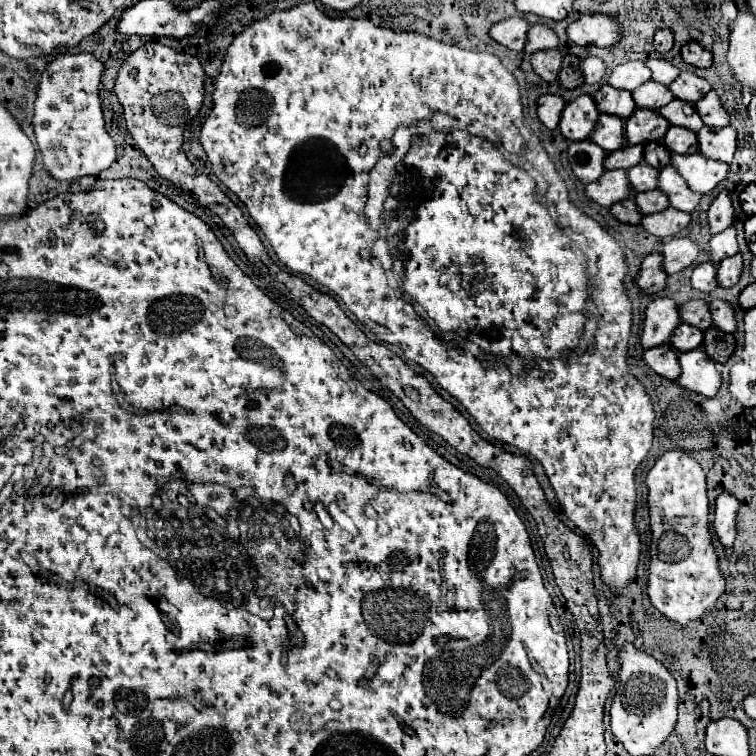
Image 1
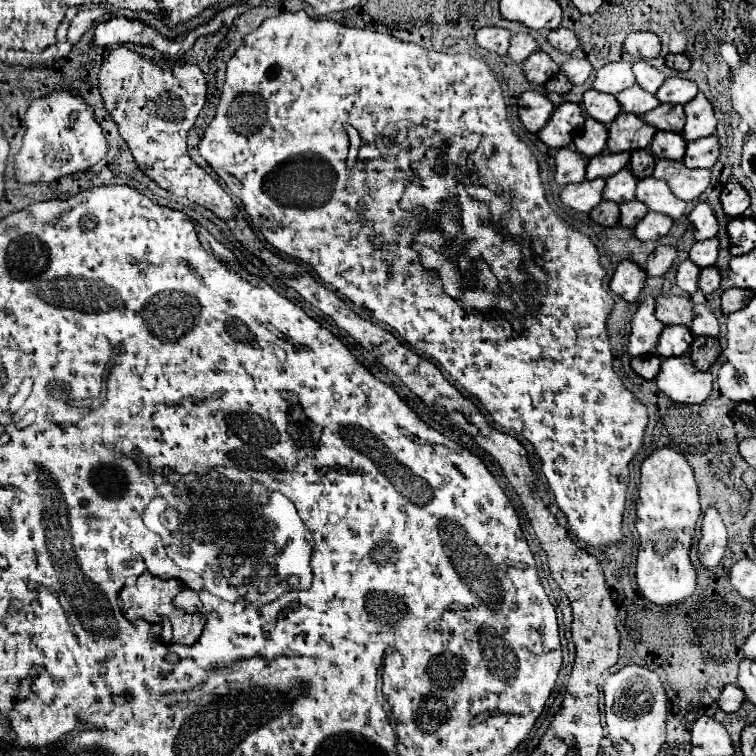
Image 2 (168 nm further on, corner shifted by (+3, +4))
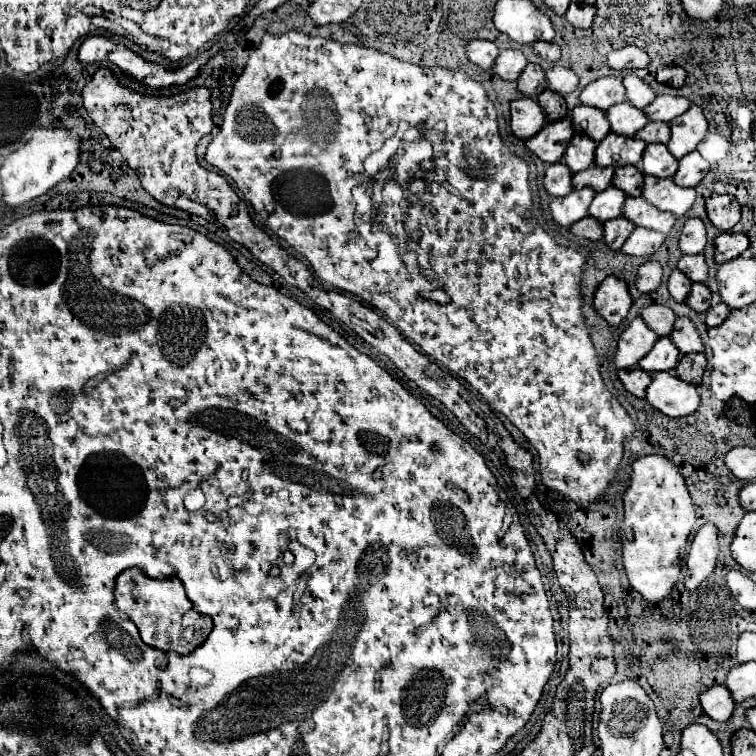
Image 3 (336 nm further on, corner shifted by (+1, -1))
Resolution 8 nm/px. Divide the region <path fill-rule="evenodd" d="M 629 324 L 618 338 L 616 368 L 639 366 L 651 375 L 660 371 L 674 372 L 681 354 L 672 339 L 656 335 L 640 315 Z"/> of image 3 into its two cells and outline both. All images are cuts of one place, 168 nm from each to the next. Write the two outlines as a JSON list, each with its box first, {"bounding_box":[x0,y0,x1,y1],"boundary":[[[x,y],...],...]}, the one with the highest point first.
[{"bounding_box":[614,315,659,368],"boundary":[[[640,315],[635,317],[620,334],[614,356],[616,368],[639,366],[639,361],[650,353],[659,336],[645,324]]]},{"bounding_box":[639,336,680,374],"boundary":[[[669,336],[657,339],[650,353],[639,361],[639,367],[648,374],[660,371],[674,372],[680,361],[680,350],[673,344]]]}]

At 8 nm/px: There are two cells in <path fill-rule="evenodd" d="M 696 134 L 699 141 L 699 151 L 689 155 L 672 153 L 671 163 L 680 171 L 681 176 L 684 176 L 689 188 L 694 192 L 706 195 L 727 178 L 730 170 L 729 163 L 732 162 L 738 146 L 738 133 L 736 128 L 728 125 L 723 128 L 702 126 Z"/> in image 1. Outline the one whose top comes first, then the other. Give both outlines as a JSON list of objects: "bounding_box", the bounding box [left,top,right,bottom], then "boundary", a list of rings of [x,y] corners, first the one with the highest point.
[{"bounding_box":[697,126,738,163],"boundary":[[[702,126],[697,134],[699,151],[712,160],[731,163],[738,146],[738,133],[733,126],[710,128]]]},{"bounding_box":[671,151,730,195],"boundary":[[[701,151],[681,155],[672,153],[671,163],[684,176],[689,188],[706,195],[723,183],[729,174],[730,164],[703,156]]]}]

